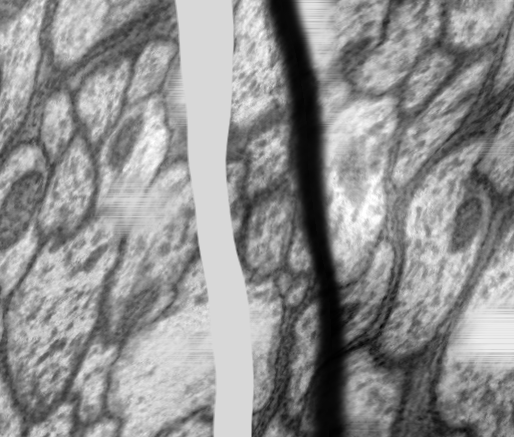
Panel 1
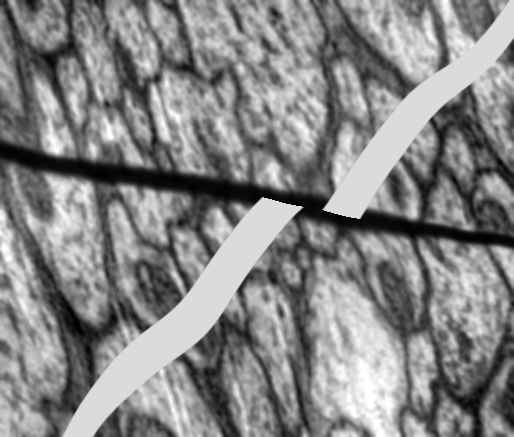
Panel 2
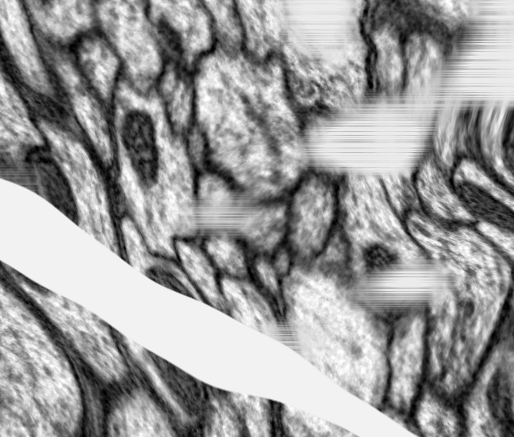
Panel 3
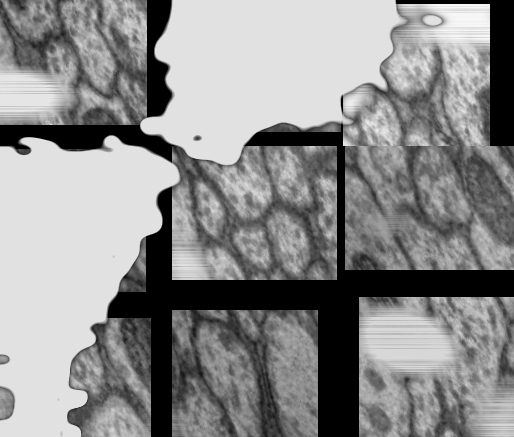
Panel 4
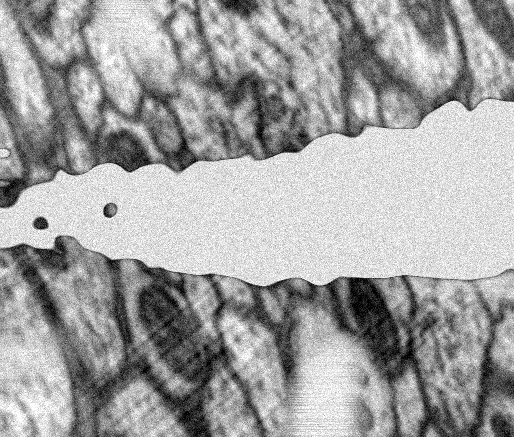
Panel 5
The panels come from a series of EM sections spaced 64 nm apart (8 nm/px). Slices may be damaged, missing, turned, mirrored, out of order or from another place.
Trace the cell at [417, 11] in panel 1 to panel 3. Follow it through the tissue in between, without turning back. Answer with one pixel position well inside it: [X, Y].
[122, 7]

